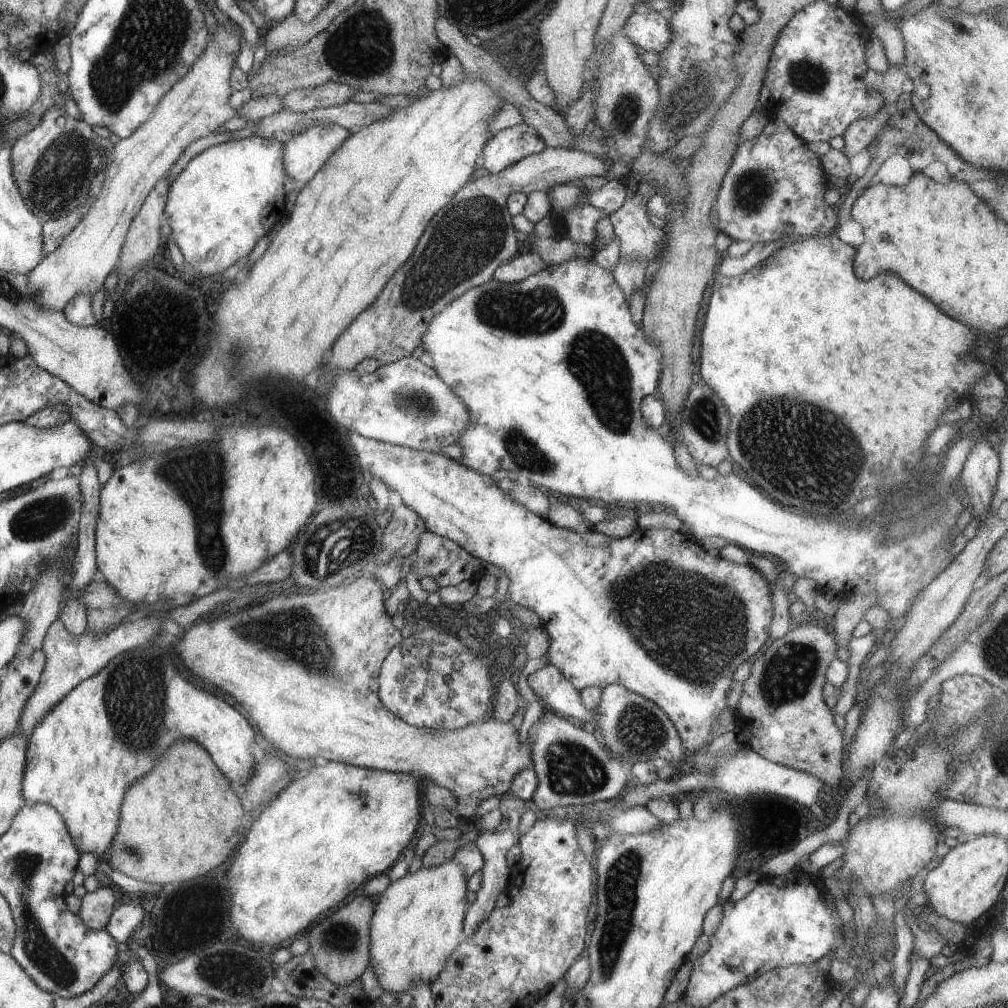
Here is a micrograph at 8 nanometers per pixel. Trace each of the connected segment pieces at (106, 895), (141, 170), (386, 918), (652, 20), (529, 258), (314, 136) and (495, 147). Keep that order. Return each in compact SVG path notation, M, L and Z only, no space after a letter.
M100 884L100 887L91 893L86 893L78 916L84 920L89 929L104 931L114 909L123 899L114 887Z
M218 25L204 54L191 66L184 78L160 99L151 118L114 146L112 161L97 182L96 198L90 210L64 242L27 274L30 282L26 290L28 302L31 298L42 309L63 312L74 295L92 297L104 288L104 281L115 270L121 258L131 223L142 210L143 203L154 190L155 184L167 175L191 142L221 130L224 122L238 116L239 112L228 106L228 98L232 94L228 80L234 58L240 52L238 39L236 28L232 30L231 27Z
M450 860L430 868L422 866L416 873L408 873L391 882L384 892L375 897L375 911L369 930L369 957L377 983L384 991L398 995L408 992L415 983L430 984L435 981L444 970L448 957L466 937L463 920L470 905L466 900L467 880L463 866Z
M650 10L632 13L625 22L625 33L644 52L659 53L672 38L668 14Z
M534 250L512 258L510 262L502 263L492 275L494 281L512 284L526 280L529 276L540 272L546 265L540 255Z
M315 124L284 144L283 161L288 177L308 182L352 134L333 124Z
M524 122L502 129L485 142L479 172L499 173L527 156L542 152L546 147L536 129Z

